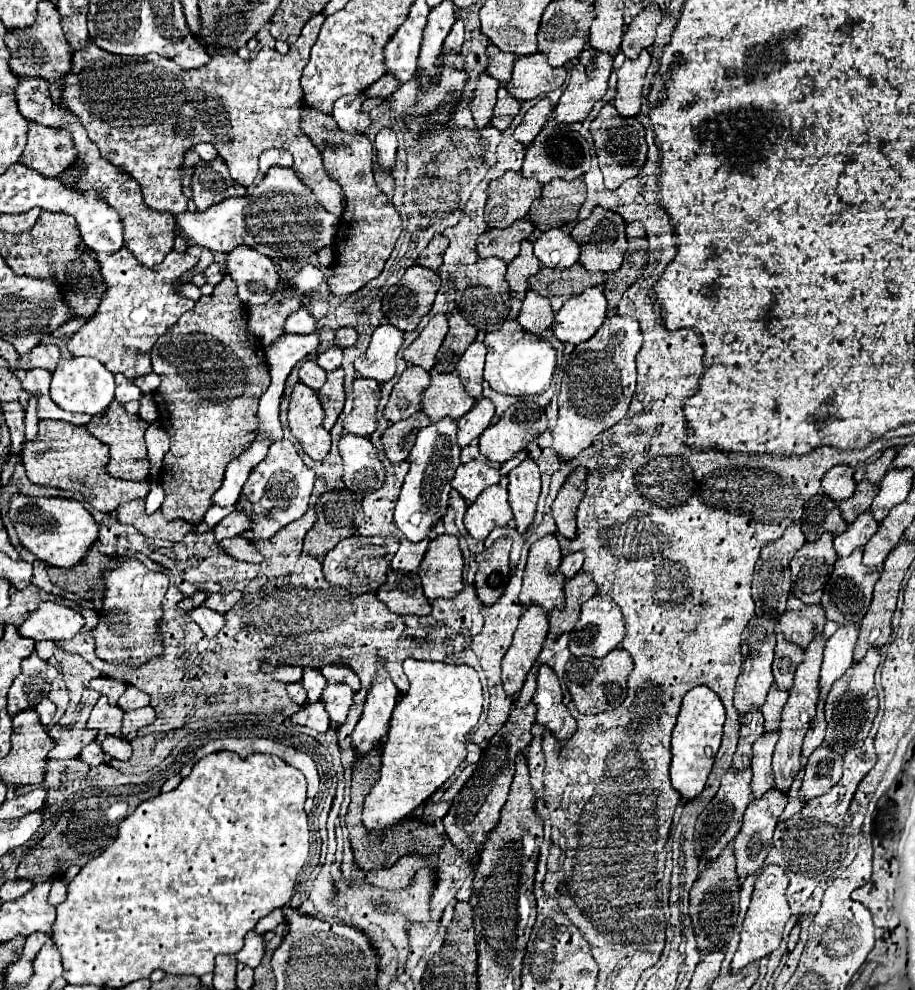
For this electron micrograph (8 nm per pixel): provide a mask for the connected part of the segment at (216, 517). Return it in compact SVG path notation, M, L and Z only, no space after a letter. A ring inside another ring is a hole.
M236 504L236 506L225 508L213 505L206 513L204 517L204 523L206 523L206 525L210 528L213 528L218 522L220 522L220 520L222 520L225 516L227 516L234 510L242 510L242 508L240 508L238 504Z

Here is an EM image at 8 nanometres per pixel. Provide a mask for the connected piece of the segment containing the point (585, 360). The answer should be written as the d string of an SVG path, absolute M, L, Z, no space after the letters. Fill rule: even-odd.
M612 316L604 320L600 330L590 340L574 348L574 354L568 360L566 378L562 380L558 394L560 416L552 432L552 450L560 456L560 460L570 462L584 448L588 448L600 432L612 428L626 416L636 388L634 358L640 346L642 332L638 322L634 318Z

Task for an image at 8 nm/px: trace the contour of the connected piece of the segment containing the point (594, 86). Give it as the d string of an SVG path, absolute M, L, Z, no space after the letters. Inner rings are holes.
M586 46L578 58L578 64L570 70L570 82L568 82L568 88L564 90L560 102L556 104L554 122L556 124L574 124L574 122L586 120L590 110L594 108L594 104L598 100L602 100L606 94L610 72L612 72L612 58L608 58L608 54L604 54L604 52L598 52L598 50L592 50L590 46Z

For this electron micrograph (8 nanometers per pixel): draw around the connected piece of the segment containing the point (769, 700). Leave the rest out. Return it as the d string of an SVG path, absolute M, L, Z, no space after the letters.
M776 686L770 688L768 696L766 696L766 702L762 704L762 714L764 714L764 728L766 732L772 732L772 730L778 730L780 728L780 714L782 714L782 708L788 700L788 690L780 690Z

